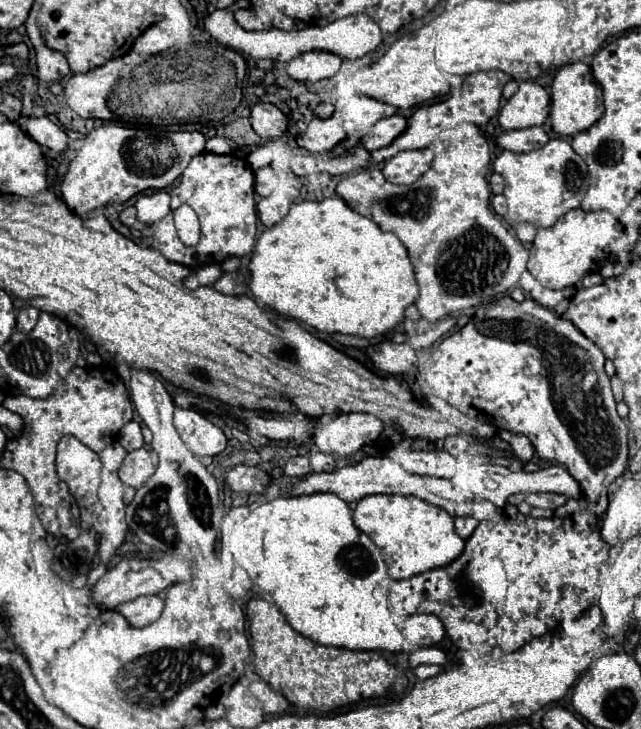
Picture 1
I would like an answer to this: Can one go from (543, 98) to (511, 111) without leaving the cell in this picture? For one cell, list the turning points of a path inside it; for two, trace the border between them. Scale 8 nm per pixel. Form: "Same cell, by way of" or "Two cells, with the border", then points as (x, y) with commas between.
Same cell, by way of (527, 114)

